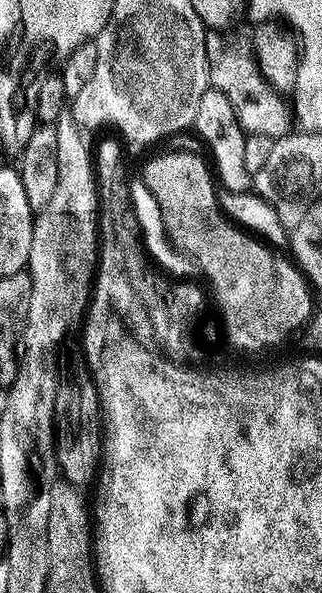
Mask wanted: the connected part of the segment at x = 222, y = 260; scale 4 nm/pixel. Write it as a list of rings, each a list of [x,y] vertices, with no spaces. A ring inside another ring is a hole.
[[[160,153],[145,163],[142,178],[161,207],[162,222],[173,247],[188,257],[197,270],[201,269],[204,281],[209,278],[216,281],[216,289],[220,289],[220,297],[224,297],[228,305],[236,305],[236,309],[249,309],[268,294],[269,282],[272,281],[268,254],[272,249],[225,216],[217,197],[218,185],[213,170],[205,158],[204,161],[196,153]]]

